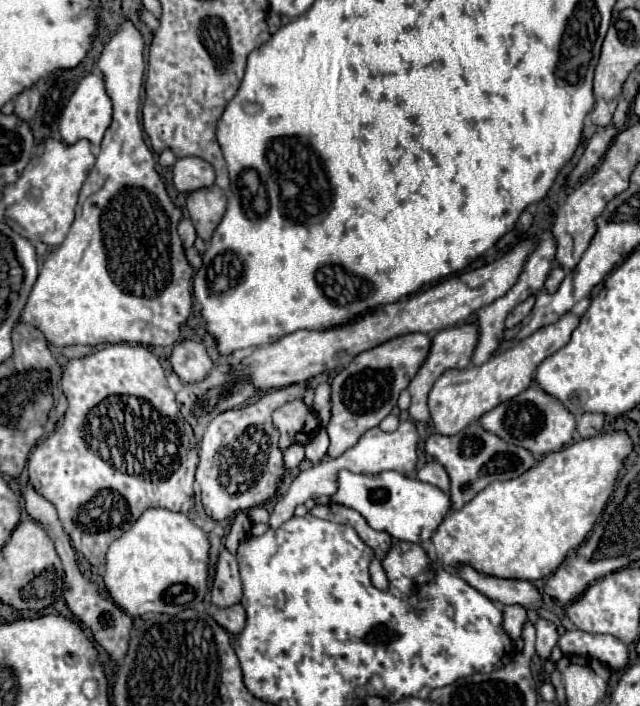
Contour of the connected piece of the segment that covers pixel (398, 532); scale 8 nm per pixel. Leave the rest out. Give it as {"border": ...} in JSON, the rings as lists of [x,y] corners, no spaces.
{"border":[[[339,472],[339,490],[333,496],[333,502],[357,510],[367,518],[369,526],[391,534],[399,542],[423,544],[431,538],[433,530],[441,524],[445,514],[451,510],[451,498],[437,486],[425,484],[417,478],[403,476],[399,472],[379,472],[373,476]]]}

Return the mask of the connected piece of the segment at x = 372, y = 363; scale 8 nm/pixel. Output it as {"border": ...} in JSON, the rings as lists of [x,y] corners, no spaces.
{"border":[[[405,334],[377,348],[361,352],[359,356],[353,358],[349,366],[345,366],[333,378],[331,382],[333,418],[327,424],[327,432],[331,438],[331,446],[327,450],[329,458],[339,458],[339,454],[343,454],[343,450],[353,448],[369,428],[379,426],[379,422],[395,408],[399,392],[409,386],[409,382],[425,362],[429,348],[431,348],[431,336]]]}

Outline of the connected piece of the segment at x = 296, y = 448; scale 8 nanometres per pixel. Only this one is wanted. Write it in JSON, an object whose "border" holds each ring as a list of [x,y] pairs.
{"border":[[[291,444],[285,450],[285,468],[295,468],[305,460],[305,448],[301,444]]]}

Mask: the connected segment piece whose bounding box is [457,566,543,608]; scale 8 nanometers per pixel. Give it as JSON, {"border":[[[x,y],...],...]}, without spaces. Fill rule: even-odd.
{"border":[[[459,566],[457,572],[475,590],[479,590],[487,598],[499,602],[501,606],[519,604],[523,608],[539,608],[543,604],[543,596],[533,582],[527,582],[527,580],[499,580],[499,578],[493,578],[493,576],[479,574],[471,566]]]}

